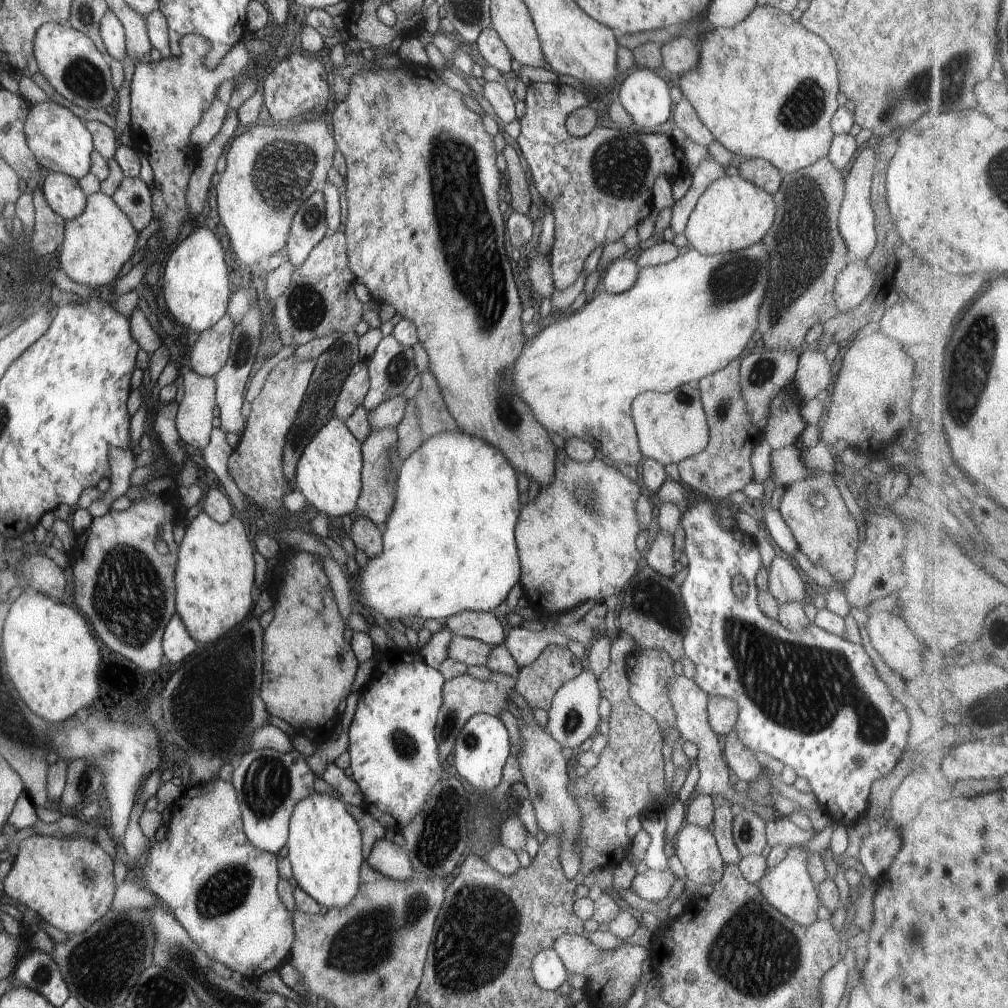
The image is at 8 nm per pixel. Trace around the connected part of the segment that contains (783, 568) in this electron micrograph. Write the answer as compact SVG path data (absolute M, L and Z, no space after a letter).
M775 555L767 573L768 593L775 598L779 605L793 601L798 603L806 601L803 589L805 576L791 559Z

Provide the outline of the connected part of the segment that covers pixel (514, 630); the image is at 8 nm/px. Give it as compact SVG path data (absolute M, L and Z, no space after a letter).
M582 620L568 626L552 626L541 631L529 631L520 626L511 627L503 644L511 653L518 668L533 662L534 658L548 645L565 645L568 640L574 640L583 644L593 638L595 633L604 635L603 628L597 630L589 628Z

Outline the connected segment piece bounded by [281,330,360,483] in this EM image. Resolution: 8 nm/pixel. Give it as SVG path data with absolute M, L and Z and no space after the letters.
M353 330L340 333L314 360L315 364L309 384L303 393L303 400L298 408L297 416L295 416L293 424L289 427L289 432L285 435L285 444L282 450L282 471L284 479L287 479L290 483L295 476L296 462L299 460L305 445L320 427L334 416L333 407L337 394L339 394L340 386L349 374L350 368L360 360L357 345L358 335Z

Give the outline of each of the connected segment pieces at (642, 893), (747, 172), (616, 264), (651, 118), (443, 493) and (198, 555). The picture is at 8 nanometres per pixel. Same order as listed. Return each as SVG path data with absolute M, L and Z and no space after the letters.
M668 868L665 871L647 869L640 876L631 879L628 889L643 900L660 903L675 880L675 876Z
M748 158L738 164L738 175L772 195L781 182L782 174L770 162Z
M617 257L599 277L598 289L618 295L631 288L641 267L631 258Z
M635 70L623 80L616 101L621 103L639 129L659 126L671 112L669 87L670 84L653 71Z
M441 431L440 433L434 434L429 438L424 438L424 441L421 443L419 448L416 448L403 462L399 463L397 468L397 472L395 474L395 484L394 484L394 503L387 517L387 520L384 522L384 526L382 527L382 549L381 552L373 558L368 558L367 564L360 568L358 567L358 578L357 580L353 579L352 576L347 577L347 582L350 586L351 596L356 596L356 600L360 602L362 609L362 614L366 617L367 621L375 621L376 623L380 623L386 625L385 622L391 620L391 618L396 618L401 620L401 618L405 617L421 617L423 620L425 619L443 619L445 620L448 616L454 615L455 613L461 611L495 611L498 604L501 604L503 600L505 600L507 593L511 590L513 585L516 585L520 582L520 559L517 556L516 544L514 541L514 526L516 520L518 519L520 510L522 509L522 504L519 503L517 499L517 483L515 482L515 473L516 470L509 464L509 461L504 457L504 454L501 454L500 450L497 450L494 446L491 446L488 442L481 440L480 438L474 437L470 434L465 434L463 431Z
M200 512L185 526L184 535L176 547L174 574L174 609L195 642L209 644L223 636L229 629L241 623L253 607L253 546L247 540L244 524L239 517L224 523L213 520L206 512Z

